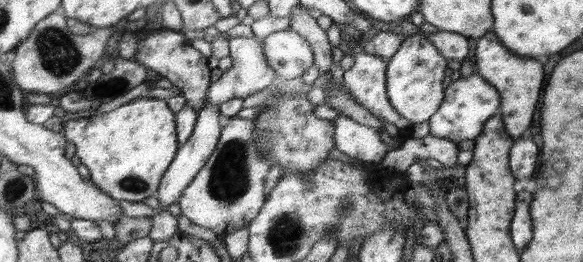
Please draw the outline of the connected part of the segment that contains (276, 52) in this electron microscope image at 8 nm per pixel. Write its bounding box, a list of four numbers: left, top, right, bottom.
[261,28,314,79]

